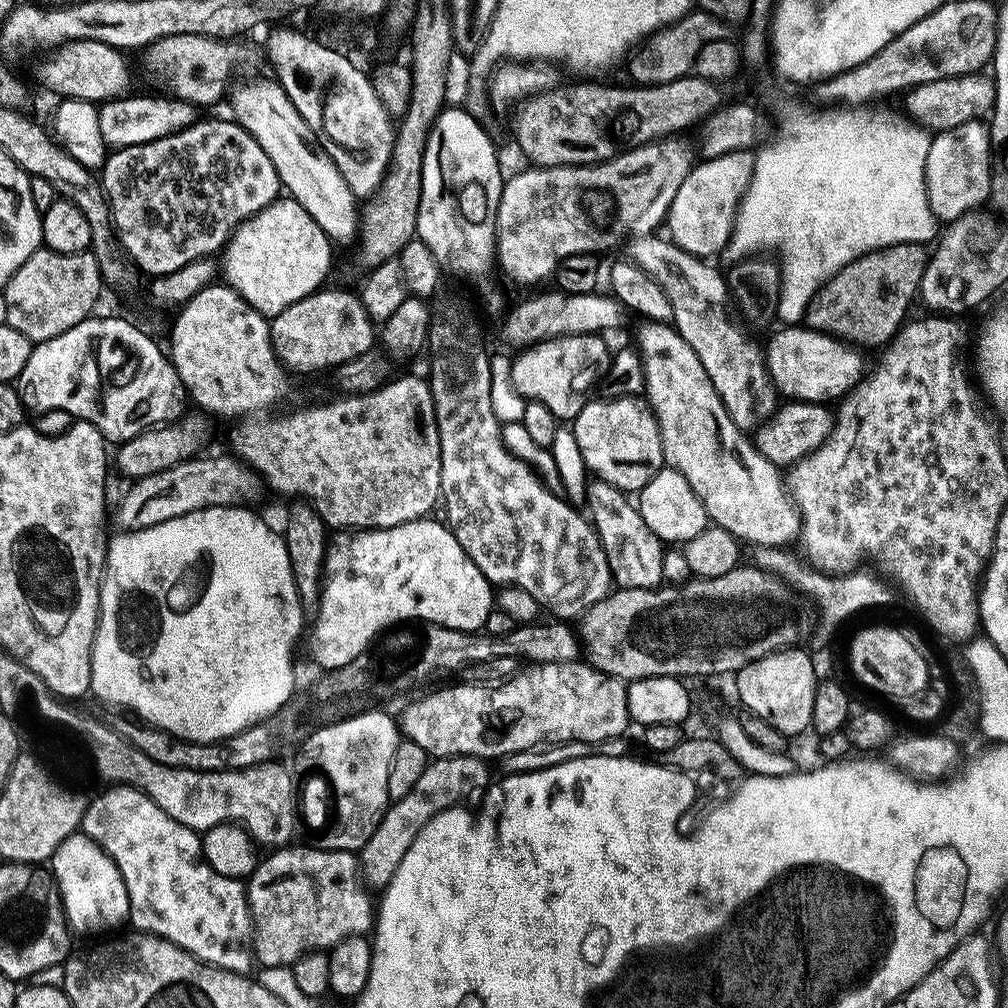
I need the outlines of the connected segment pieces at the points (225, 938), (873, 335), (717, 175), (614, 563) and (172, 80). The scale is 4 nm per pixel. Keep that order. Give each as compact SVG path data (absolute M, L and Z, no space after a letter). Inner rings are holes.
M108 786L101 796L96 796L93 800L87 801L84 810L84 819L82 821L83 835L92 839L114 863L122 876L122 882L126 886L128 895L128 920L131 927L137 932L148 932L152 936L160 936L163 940L169 940L172 944L177 944L182 950L186 950L191 956L197 956L206 964L212 964L215 968L224 968L228 972L237 974L251 973L252 964L254 965L254 956L250 951L250 941L252 938L252 914L248 911L248 894L245 885L239 879L234 877L224 877L211 868L204 857L201 855L201 837L193 829L188 828L182 822L170 818L166 810L162 810L155 804L145 792L139 792L136 788L127 786Z
M891 244L888 248L877 248L875 252L867 252L865 256L860 256L838 272L832 272L827 277L828 284L811 293L807 307L802 312L803 323L815 332L826 332L829 336L835 336L836 339L859 346L861 349L879 349L887 345L905 323L904 315L907 314L912 300L914 304L917 299L919 284L922 282L924 268L929 259L929 249L923 244Z
M739 150L709 155L709 160L697 163L686 174L674 202L668 207L667 235L672 243L697 258L712 258L715 252L723 253L732 236L736 212L751 181L753 153Z
M599 478L587 481L587 515L606 554L615 587L655 588L665 579L661 560L666 552L662 541L646 526L639 507L628 500L631 499L612 484L605 484Z
M180 34L167 36L149 44L146 55L152 59L158 75L164 79L173 97L188 101L193 106L212 104L220 100L229 91L228 79L236 68L236 63L243 58L244 52L239 43L229 42L224 38L214 36L199 36L198 34Z

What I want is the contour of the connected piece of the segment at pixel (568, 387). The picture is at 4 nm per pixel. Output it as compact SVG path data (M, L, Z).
M580 333L577 336L558 336L525 347L511 361L512 388L525 401L537 400L554 414L557 421L572 422L584 409L588 391L596 379L603 377L612 365L613 349L600 334Z

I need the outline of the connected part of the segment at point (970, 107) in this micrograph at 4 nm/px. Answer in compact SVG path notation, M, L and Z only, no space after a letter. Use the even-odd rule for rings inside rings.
M984 75L947 76L911 89L903 97L904 108L912 115L911 123L921 129L937 133L957 128L971 120L987 117L996 107L996 81L991 75Z

